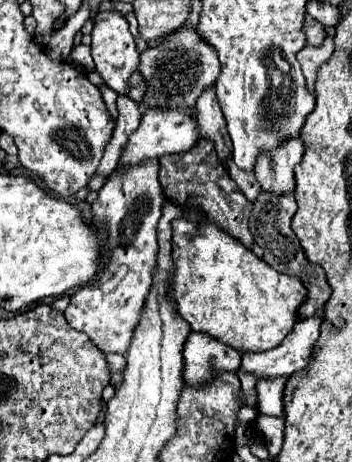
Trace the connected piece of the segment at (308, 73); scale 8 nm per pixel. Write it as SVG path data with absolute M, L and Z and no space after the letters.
M331 29L331 31L327 33L321 49L305 47L305 49L301 49L299 55L297 55L297 61L299 61L301 69L303 69L305 79L307 79L307 91L311 91L311 93L313 93L313 89L315 89L313 83L315 83L317 69L319 69L323 63L327 63L327 59L329 59L331 53L333 53L333 35L335 35L335 31Z

